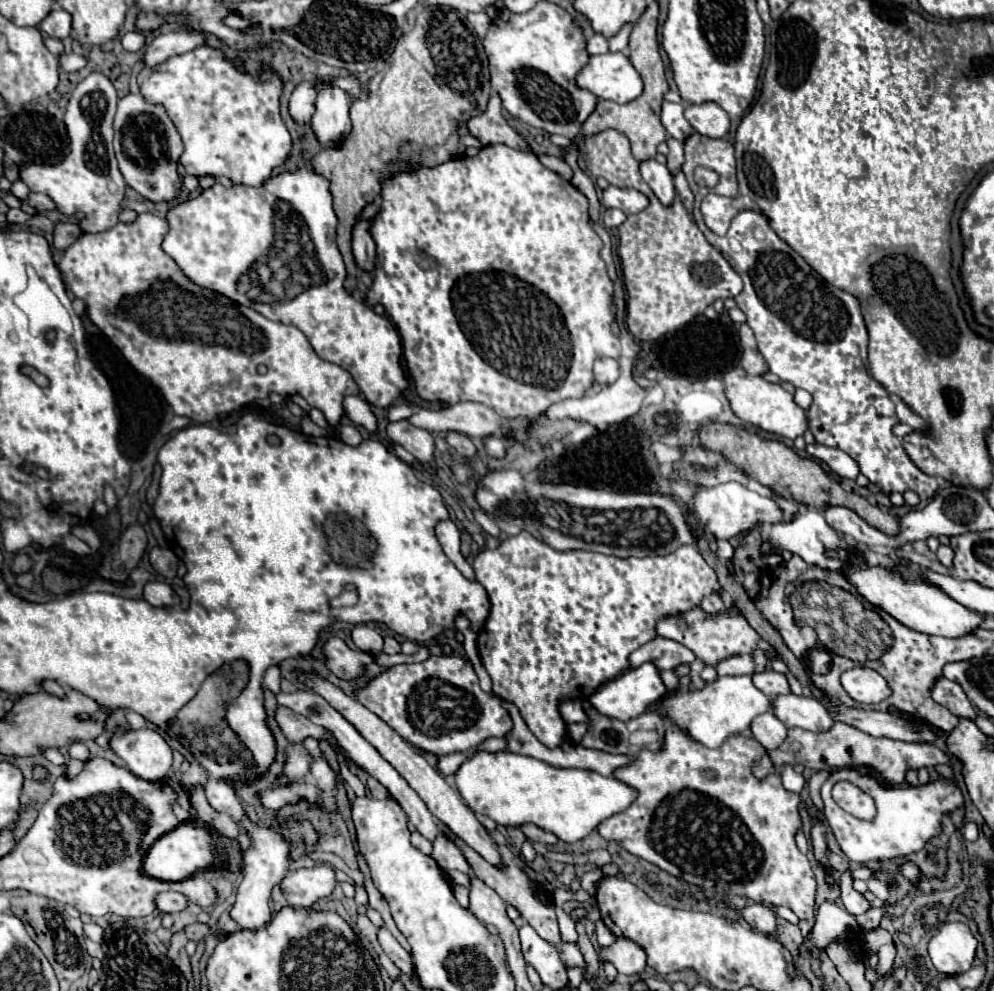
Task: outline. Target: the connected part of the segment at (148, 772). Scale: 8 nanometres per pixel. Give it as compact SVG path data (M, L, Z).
M125 730L111 740L111 748L143 780L157 782L171 770L173 752L155 730Z

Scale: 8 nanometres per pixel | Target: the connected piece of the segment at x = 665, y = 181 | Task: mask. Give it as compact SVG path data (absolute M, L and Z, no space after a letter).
M645 160L641 162L641 176L649 184L651 192L663 206L673 206L675 200L675 188L671 180L671 172L665 164L659 164L657 160Z

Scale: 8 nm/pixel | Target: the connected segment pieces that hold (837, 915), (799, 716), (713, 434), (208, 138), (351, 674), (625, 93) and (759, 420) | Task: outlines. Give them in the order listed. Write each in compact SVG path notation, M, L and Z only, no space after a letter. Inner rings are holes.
M833 902L821 904L821 908L817 910L817 924L811 936L801 946L801 952L809 956L811 948L827 948L833 942L843 942L847 938L847 928L851 928L851 924L857 924L857 920L849 912L835 906Z
M777 696L773 714L783 720L787 728L803 728L809 732L827 732L833 726L829 710L811 696Z
M711 422L711 424L701 426L699 428L699 440L701 440L703 448L725 456L727 462L731 462L735 468L745 472L749 478L767 486L777 496L791 498L799 504L813 506L817 510L825 510L829 506L845 506L845 508L851 508L853 512L857 512L869 526L873 526L881 532L895 534L899 530L899 520L895 516L879 510L877 506L871 506L865 498L861 498L853 492L845 492L839 486L839 482L833 480L817 462L795 454L783 442L761 440L757 434L749 434L747 430L739 430L731 424L719 424L719 422Z
M199 46L191 52L173 56L171 60L159 64L159 68L143 68L137 76L143 98L149 104L161 104L171 122L175 124L185 152L179 162L185 172L191 176L227 176L233 184L243 186L261 186L269 180L275 168L281 168L291 154L291 134L285 128L285 122L279 114L279 96L283 90L283 82L269 68L261 76L243 74L235 62L225 60L223 52Z
M329 638L323 646L325 654L325 666L331 674L335 674L341 680L357 680L363 676L365 668L373 664L373 654L351 650L341 638Z
M607 52L591 56L589 64L577 76L579 88L595 92L603 100L619 104L631 102L643 92L643 82L623 52Z
M733 368L727 374L721 376L723 384L725 384L725 396L731 404L731 410L743 420L749 422L757 428L763 428L765 432L795 440L799 436L805 434L807 430L807 410L803 410L801 406L795 404L793 394L785 392L781 386L775 386L771 382L767 382L761 376L749 376L747 372L743 372L743 368Z

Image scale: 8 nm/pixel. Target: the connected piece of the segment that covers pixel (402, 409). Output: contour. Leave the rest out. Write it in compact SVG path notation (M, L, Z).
M393 404L393 406L389 406L389 420L391 420L391 422L405 420L405 418L411 416L411 414L413 414L411 404Z

